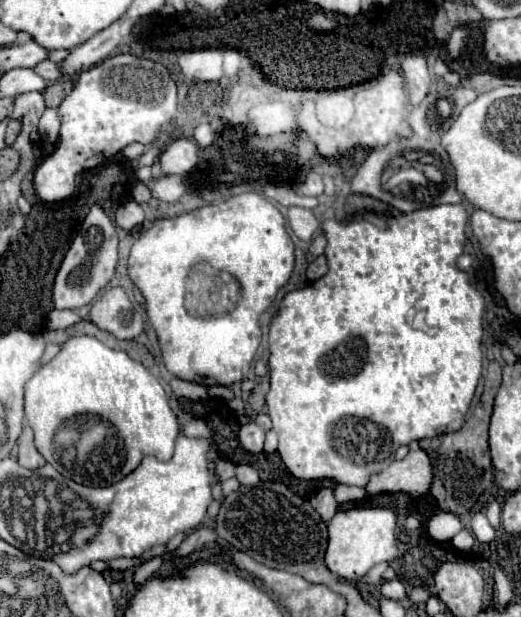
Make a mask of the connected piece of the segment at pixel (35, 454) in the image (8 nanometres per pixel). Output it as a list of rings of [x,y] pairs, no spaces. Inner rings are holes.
[[[23,427],[23,433],[17,441],[17,447],[19,447],[19,463],[27,469],[37,469],[37,467],[43,467],[45,465],[45,459],[43,455],[35,449],[33,445],[33,431],[31,427]]]

